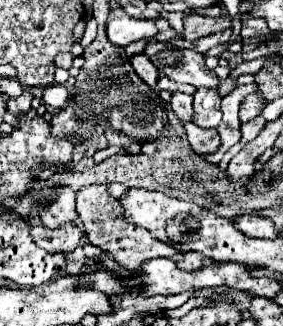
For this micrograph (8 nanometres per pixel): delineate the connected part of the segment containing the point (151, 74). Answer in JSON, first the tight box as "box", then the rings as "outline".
{"box":[131,54,159,88],"outline":[[[145,54],[133,56],[133,58],[131,58],[131,66],[135,68],[137,76],[139,76],[145,84],[149,84],[151,88],[155,88],[157,78],[159,78],[159,72],[157,72],[157,68],[151,64],[151,60],[149,60]]]}

